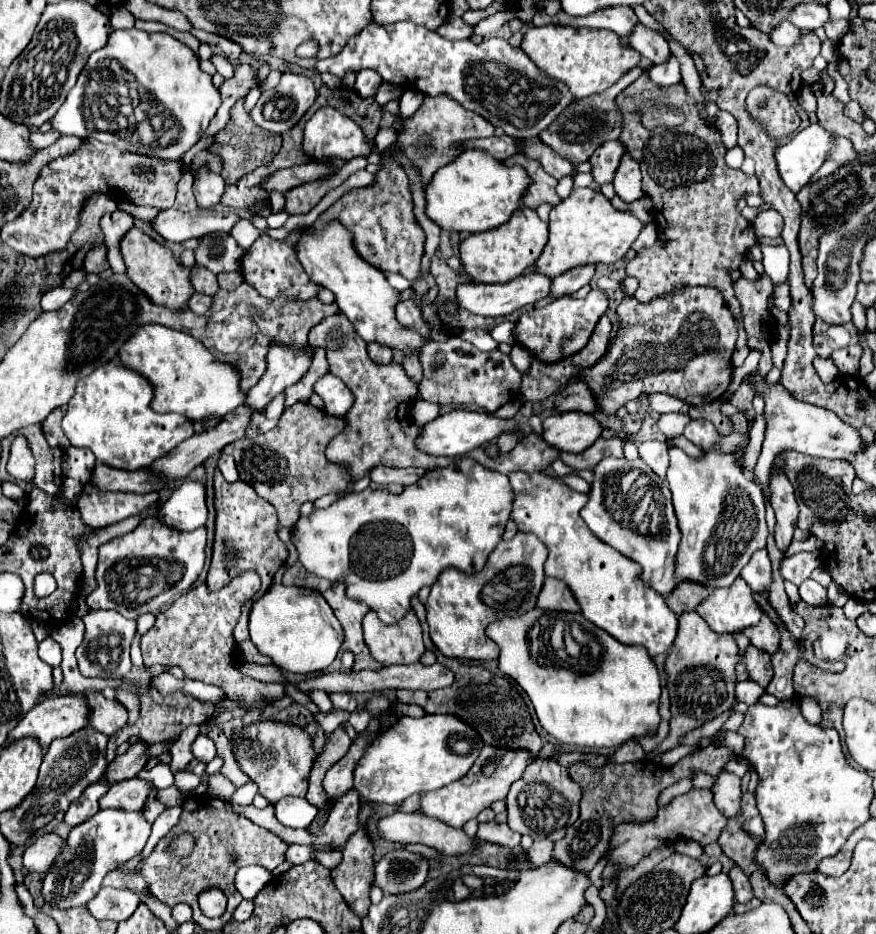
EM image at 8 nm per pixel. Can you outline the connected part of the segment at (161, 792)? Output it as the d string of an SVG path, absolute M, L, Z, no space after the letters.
M171 785L164 789L158 789L156 798L159 802L162 802L168 807L181 805L180 792L174 785Z

